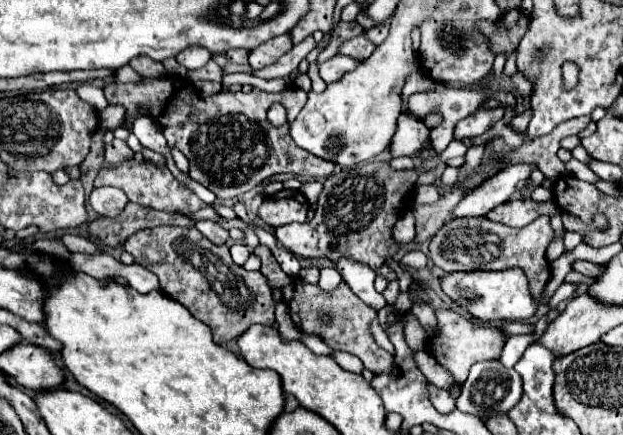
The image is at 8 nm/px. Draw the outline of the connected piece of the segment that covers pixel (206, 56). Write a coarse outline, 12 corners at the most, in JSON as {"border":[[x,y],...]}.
{"border":[[188,46],[176,54],[188,70],[202,68],[212,54],[202,46]]}

